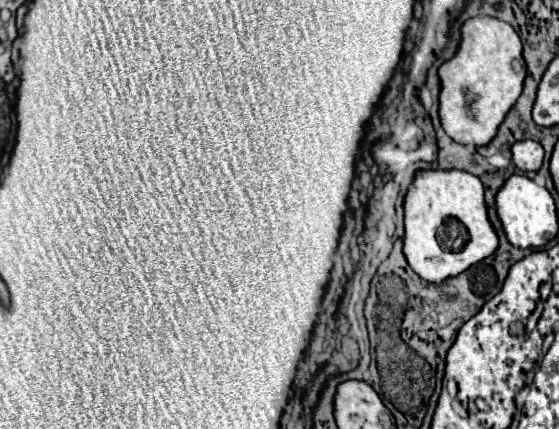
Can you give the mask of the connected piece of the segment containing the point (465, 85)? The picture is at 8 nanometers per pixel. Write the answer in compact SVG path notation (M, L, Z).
M472 17L462 27L462 43L458 53L440 67L442 91L440 91L440 123L448 137L460 145L486 147L498 133L504 117L522 93L524 77L528 73L526 61L522 57L522 41L512 25L494 17Z

